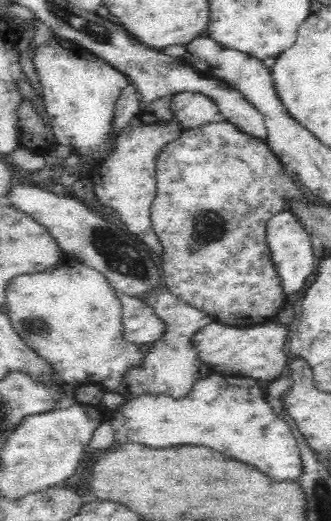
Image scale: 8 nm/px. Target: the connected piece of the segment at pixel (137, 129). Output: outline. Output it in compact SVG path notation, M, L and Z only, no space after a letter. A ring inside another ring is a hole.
M147 111L136 114L128 122L128 126L117 134L112 156L99 163L90 174L95 184L94 192L100 202L120 213L124 223L119 222L119 224L138 241L152 249L154 254L162 257L166 251L151 222L151 206L157 195L157 158L162 149L175 141L184 130L186 130L185 126L182 126L175 116L172 116L172 120L155 120Z

